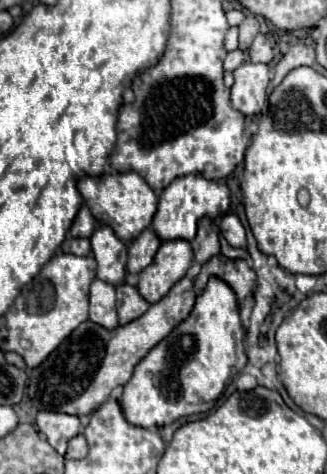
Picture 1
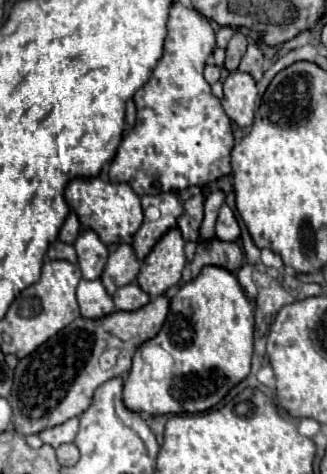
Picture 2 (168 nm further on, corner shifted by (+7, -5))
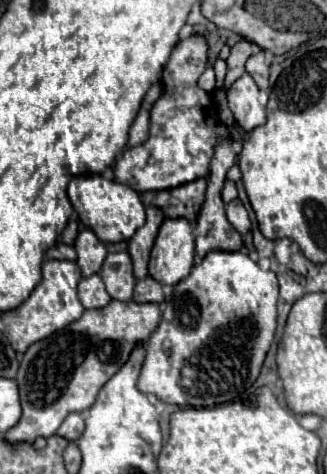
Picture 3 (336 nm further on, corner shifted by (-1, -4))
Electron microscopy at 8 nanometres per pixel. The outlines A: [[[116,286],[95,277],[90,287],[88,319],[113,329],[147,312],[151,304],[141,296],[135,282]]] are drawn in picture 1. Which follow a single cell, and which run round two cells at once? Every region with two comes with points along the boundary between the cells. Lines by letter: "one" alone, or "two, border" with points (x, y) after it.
A: two, border (117, 286), (115, 288), (115, 309), (117, 320), (120, 324)

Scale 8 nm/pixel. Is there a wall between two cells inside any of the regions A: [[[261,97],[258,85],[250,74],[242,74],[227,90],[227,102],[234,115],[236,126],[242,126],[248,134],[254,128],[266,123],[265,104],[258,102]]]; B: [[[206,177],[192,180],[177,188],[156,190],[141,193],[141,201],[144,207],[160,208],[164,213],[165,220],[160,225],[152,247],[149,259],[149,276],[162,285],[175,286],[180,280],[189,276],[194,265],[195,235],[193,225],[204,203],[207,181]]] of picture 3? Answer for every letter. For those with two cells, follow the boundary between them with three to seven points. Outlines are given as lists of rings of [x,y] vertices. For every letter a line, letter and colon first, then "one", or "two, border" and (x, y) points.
A: one
B: two, border (165, 218), (184, 217), (192, 225)

